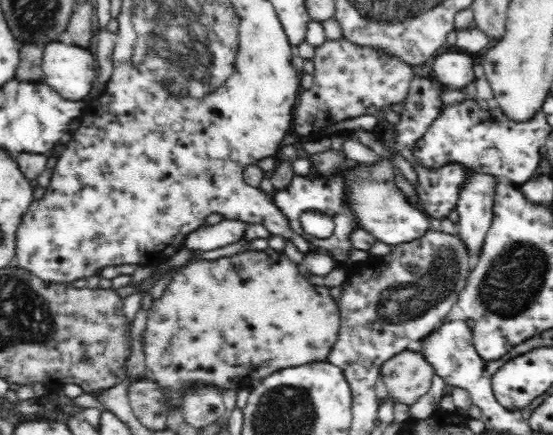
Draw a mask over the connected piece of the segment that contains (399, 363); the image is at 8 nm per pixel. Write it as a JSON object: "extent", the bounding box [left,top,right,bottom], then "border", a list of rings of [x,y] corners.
{"extent":[381,349,435,406],"border":[[[407,349],[384,362],[381,369],[389,397],[408,406],[430,392],[434,376],[435,371],[425,356]]]}

